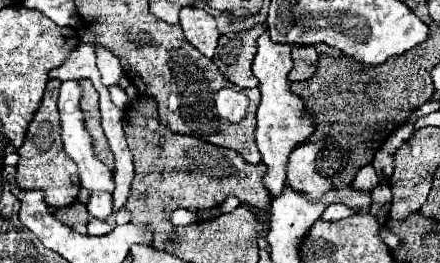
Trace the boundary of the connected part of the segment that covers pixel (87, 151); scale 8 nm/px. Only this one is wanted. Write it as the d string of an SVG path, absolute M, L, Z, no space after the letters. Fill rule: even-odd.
M68 80L62 82L60 86L60 96L58 96L58 112L60 112L60 124L62 124L62 142L64 142L64 150L66 154L76 162L78 166L78 174L80 174L80 184L82 188L94 192L94 190L106 190L112 192L114 190L114 172L108 170L108 166L104 166L96 154L94 154L94 146L92 146L92 136L88 132L88 128L84 126L84 116L82 116L82 108L80 108L80 98L82 98L82 88L78 80Z

